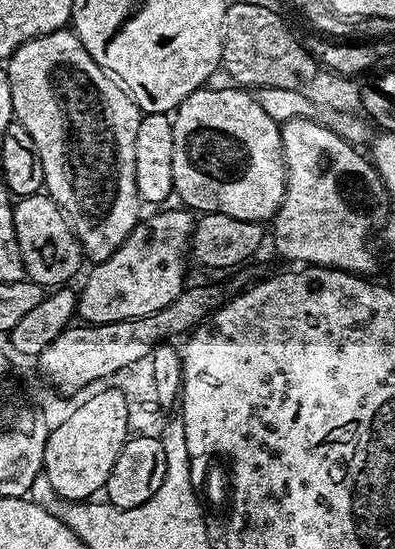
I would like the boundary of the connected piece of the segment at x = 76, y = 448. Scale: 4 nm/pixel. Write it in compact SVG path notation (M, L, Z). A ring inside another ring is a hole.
M106 387L92 397L84 396L79 406L60 423L50 430L45 443L43 473L51 484L51 492L67 503L83 503L94 498L95 493L104 488L109 479L109 471L113 471L113 463L117 463L117 455L121 455L124 441L128 440L128 408L125 395L117 387Z

